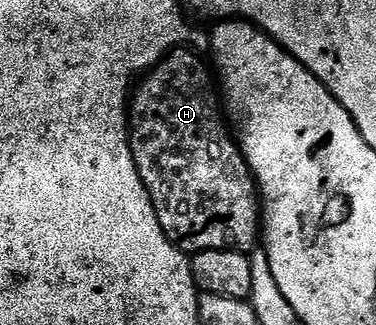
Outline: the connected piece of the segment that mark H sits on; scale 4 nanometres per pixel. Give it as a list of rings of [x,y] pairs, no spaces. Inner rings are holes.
[[[194,50],[171,51],[165,60],[159,62],[155,68],[150,69],[149,72],[145,73],[145,75],[137,81],[128,105],[130,149],[134,155],[136,170],[144,182],[148,194],[152,198],[154,209],[158,215],[158,221],[167,238],[175,242],[181,242],[180,247],[182,251],[187,254],[203,252],[204,250],[224,250],[225,248],[230,248],[233,252],[246,252],[247,250],[253,249],[260,240],[260,196],[256,191],[256,181],[250,174],[250,168],[247,166],[246,160],[242,157],[241,147],[237,139],[232,135],[227,121],[224,119],[224,112],[220,107],[220,96],[216,91],[215,77],[212,75],[208,64],[208,69],[206,69],[205,62],[197,55],[201,56]]]

